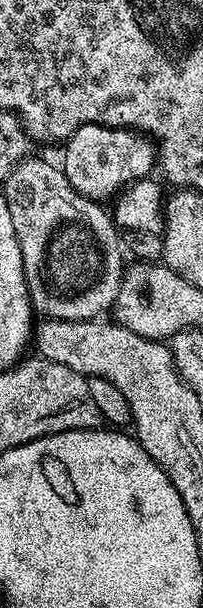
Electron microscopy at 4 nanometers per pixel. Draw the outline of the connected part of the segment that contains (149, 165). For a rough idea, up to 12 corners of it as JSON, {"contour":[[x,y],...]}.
{"contour":[[83,124],[63,169],[84,198],[112,199],[155,170],[155,146],[122,126]]}

